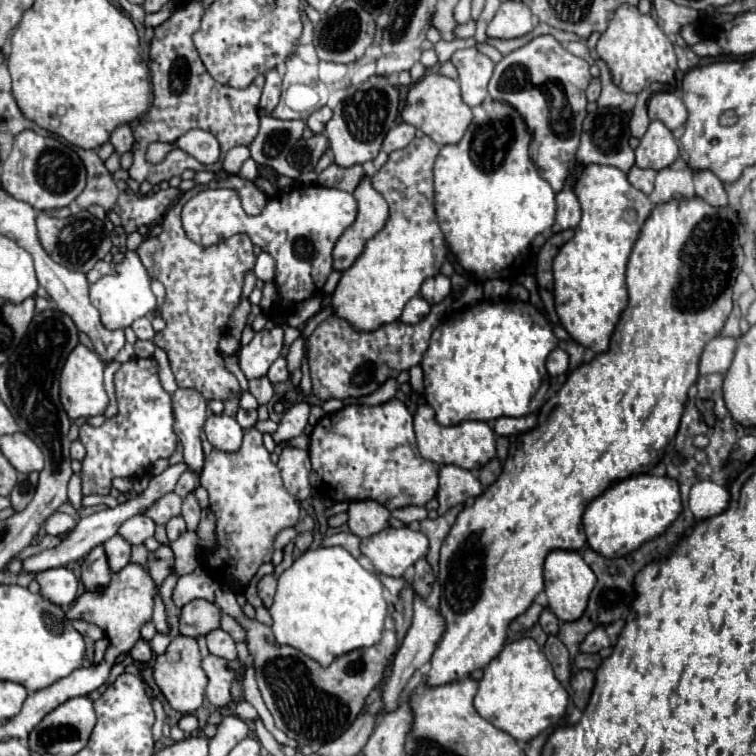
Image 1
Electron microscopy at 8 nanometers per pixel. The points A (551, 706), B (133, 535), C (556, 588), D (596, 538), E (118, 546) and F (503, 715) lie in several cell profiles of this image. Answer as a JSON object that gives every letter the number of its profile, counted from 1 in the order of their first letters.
{"A":1,"B":2,"C":3,"D":4,"E":5,"F":1}

